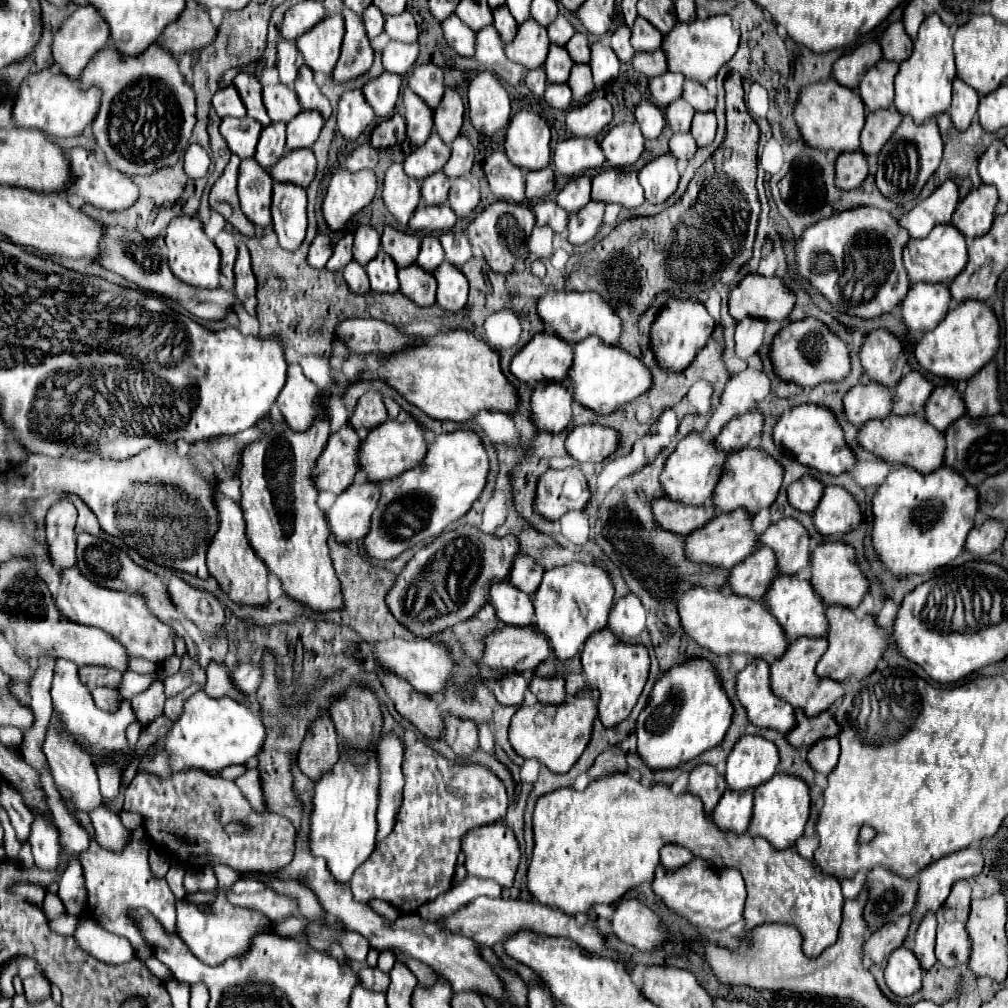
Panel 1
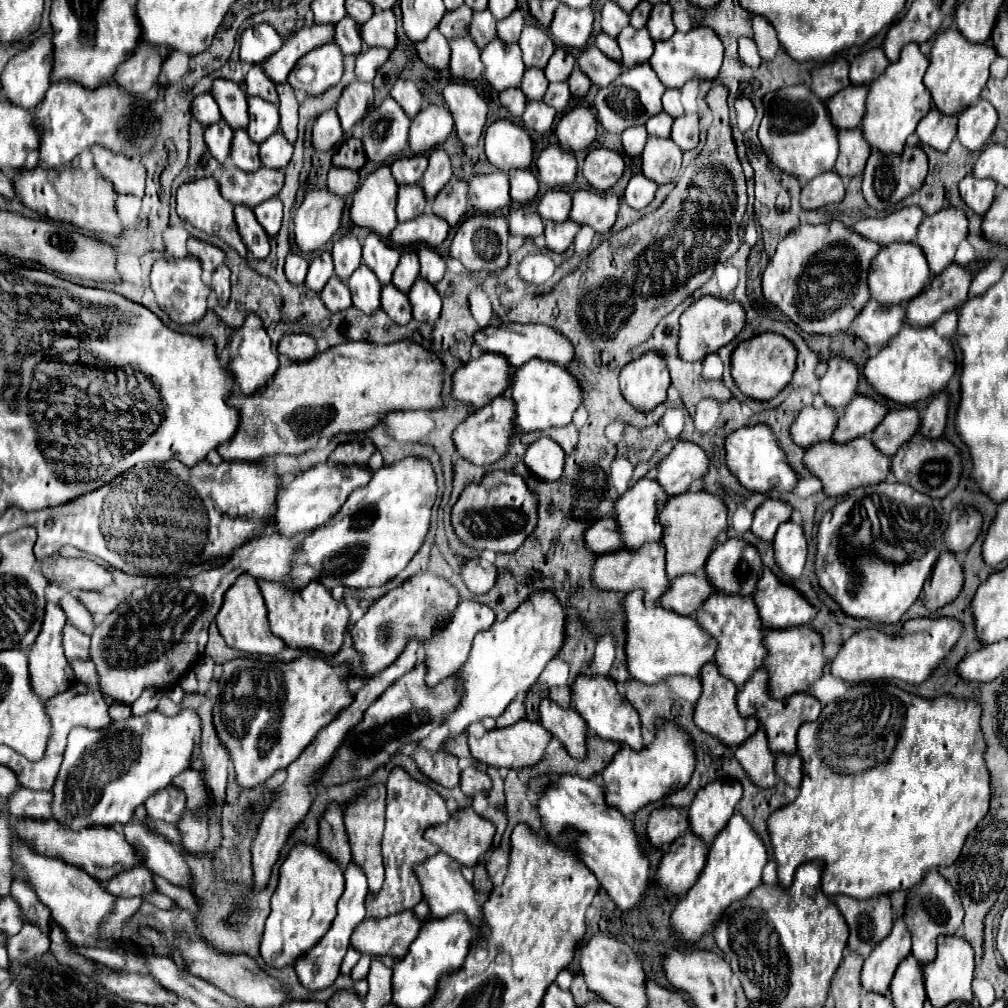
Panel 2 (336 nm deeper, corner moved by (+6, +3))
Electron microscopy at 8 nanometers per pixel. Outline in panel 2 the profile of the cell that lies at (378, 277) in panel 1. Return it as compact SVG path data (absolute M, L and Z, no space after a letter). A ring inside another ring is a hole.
M360 265L352 273L352 277L348 279L348 287L352 291L354 307L358 307L362 313L374 313L380 307L382 285L380 285L376 273L372 273L372 269L368 269L368 265Z

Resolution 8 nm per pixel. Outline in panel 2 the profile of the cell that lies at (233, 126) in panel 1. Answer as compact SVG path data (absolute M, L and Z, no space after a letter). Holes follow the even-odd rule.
M218 121L214 125L208 125L204 131L204 141L206 141L210 153L222 165L228 163L228 159L230 159L232 137L234 137L234 131L232 131L232 127L226 125L226 121Z

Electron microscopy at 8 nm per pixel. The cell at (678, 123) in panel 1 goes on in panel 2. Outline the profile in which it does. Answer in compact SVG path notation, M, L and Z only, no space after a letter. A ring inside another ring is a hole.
M662 111L662 113L658 113L658 115L654 115L654 117L650 117L650 119L648 119L646 129L648 129L648 133L650 133L650 135L670 137L672 123L674 123L674 119L672 119L666 111Z

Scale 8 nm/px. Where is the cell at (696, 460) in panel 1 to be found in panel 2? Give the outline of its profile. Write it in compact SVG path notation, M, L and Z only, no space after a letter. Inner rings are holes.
M642 477L632 489L628 489L618 501L616 501L616 511L614 517L620 525L620 529L626 533L624 535L624 547L628 549L638 549L646 541L660 541L664 535L664 525L660 523L660 511L664 509L666 501L670 495L662 489L662 485L656 479Z

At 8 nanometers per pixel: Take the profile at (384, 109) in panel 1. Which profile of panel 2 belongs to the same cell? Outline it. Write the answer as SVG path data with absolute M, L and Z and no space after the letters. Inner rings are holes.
M352 81L352 85L348 85L344 89L344 93L340 95L340 101L336 105L342 129L348 133L352 129L352 125L356 121L360 121L370 103L374 101L374 85L372 83L364 83L364 81Z

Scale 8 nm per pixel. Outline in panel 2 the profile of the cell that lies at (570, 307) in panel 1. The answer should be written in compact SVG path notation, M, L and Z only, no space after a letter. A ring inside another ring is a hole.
M506 323L506 325L488 325L484 329L480 329L474 335L474 343L482 349L482 351L490 351L490 353L500 353L504 357L508 357L512 367L520 367L524 363L528 363L532 357L540 357L546 361L556 361L558 365L564 365L570 361L570 357L574 357L574 345L568 337L564 337L560 331L556 331L550 325L542 325L542 323Z

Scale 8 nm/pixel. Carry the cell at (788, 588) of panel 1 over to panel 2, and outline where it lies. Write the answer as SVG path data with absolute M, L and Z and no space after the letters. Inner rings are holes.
M714 593L696 613L696 619L700 619L700 625L718 641L716 651L716 665L720 667L720 673L726 675L736 683L740 689L752 673L764 663L768 649L764 645L764 623L758 613L758 607L754 603L754 597L744 595L724 595Z

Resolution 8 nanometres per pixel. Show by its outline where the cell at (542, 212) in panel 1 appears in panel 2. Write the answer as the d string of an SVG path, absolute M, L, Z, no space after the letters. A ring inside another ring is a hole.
M522 205L514 209L508 215L508 225L512 235L522 235L522 237L540 237L544 233L544 223L542 217L538 215L534 205Z

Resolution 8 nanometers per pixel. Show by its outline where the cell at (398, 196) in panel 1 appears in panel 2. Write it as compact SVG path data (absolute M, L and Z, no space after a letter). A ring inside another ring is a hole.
M388 165L378 167L366 177L352 197L350 217L356 225L368 227L388 239L396 227L396 193L398 183Z

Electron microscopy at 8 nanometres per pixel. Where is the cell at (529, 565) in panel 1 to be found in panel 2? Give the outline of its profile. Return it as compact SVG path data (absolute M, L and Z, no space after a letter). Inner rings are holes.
M466 559L462 565L462 577L474 595L484 595L496 585L498 569L494 563L484 559Z

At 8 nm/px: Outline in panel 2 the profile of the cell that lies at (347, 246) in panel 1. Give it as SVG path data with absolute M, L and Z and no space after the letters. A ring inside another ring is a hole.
M324 251L320 253L312 263L310 263L310 269L308 269L308 277L306 277L306 285L312 289L312 291L320 291L328 279L334 275L334 261L332 261L332 255L330 251Z

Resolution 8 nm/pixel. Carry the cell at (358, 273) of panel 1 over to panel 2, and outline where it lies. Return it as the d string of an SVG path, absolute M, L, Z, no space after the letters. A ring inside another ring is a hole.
M336 275L330 277L326 287L320 291L320 297L322 297L324 305L328 305L328 309L332 309L332 311L348 309L352 305L352 297L350 297L348 285L344 281L340 281Z

